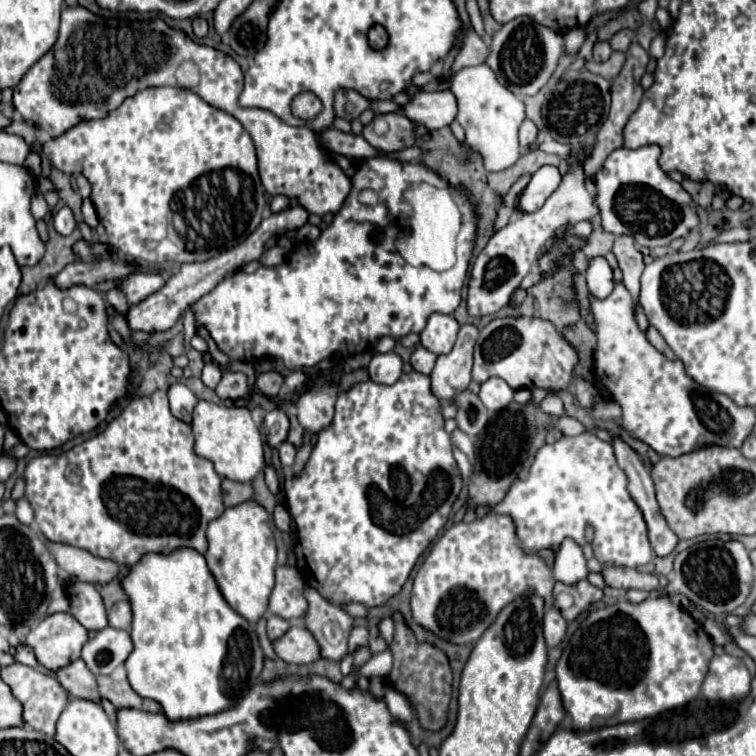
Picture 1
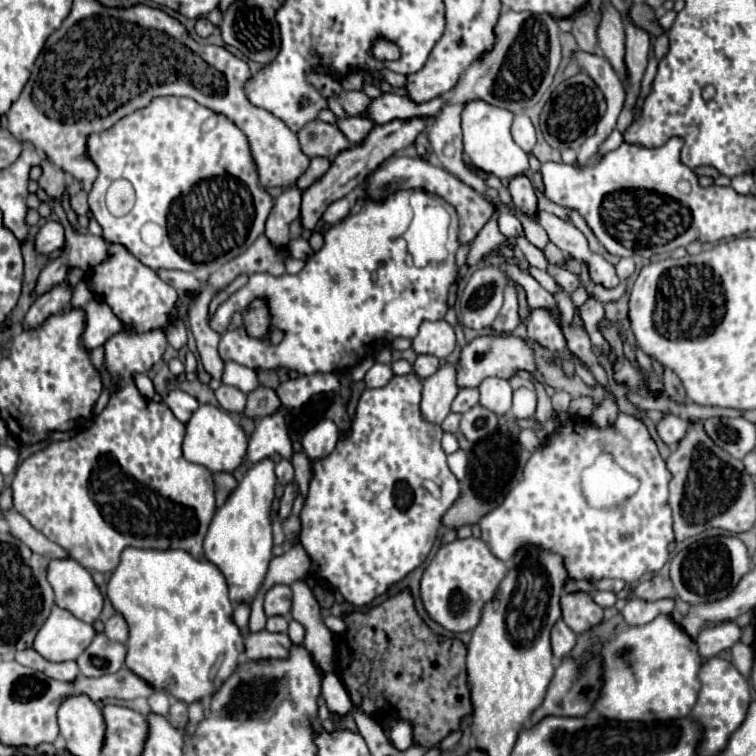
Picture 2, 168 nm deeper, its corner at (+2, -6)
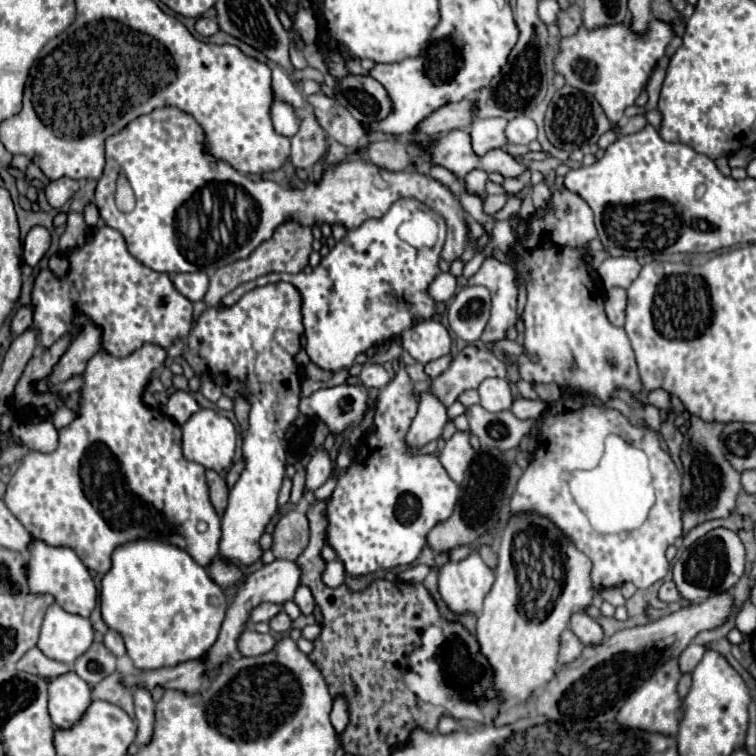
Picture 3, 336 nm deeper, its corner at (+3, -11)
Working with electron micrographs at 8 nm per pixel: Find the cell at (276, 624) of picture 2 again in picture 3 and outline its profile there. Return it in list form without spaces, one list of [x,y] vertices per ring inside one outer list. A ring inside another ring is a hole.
[[[284,610],[270,620],[270,630],[276,634],[286,634],[290,630],[290,626],[292,626],[292,620],[286,616]]]

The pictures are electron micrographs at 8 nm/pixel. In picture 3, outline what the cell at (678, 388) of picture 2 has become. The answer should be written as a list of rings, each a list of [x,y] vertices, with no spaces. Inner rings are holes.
[[[694,414],[690,416],[690,428],[684,436],[684,444],[680,452],[680,460],[684,466],[682,500],[680,500],[684,536],[702,522],[728,518],[736,508],[736,498],[742,490],[740,472],[724,458],[720,450],[718,436],[722,428],[724,428],[722,422],[706,422]]]

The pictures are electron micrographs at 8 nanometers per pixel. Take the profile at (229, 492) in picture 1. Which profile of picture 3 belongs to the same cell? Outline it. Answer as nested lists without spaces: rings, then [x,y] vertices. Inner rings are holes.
[[[206,470],[206,478],[208,478],[208,486],[210,486],[212,506],[218,512],[218,516],[222,516],[224,510],[226,510],[226,500],[228,500],[228,484],[214,470]]]

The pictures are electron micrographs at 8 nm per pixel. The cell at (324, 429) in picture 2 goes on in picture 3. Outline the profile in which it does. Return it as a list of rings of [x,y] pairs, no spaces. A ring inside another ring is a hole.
[[[320,446],[312,452],[312,458],[306,466],[306,488],[308,490],[316,490],[318,486],[322,486],[332,474],[332,460],[330,454]]]

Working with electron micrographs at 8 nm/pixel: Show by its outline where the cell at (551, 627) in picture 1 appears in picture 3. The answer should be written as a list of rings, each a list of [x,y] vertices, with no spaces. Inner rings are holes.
[[[566,628],[560,636],[560,652],[558,652],[558,662],[560,664],[568,664],[572,660],[576,660],[576,656],[580,656],[580,652],[584,650],[584,644]]]

